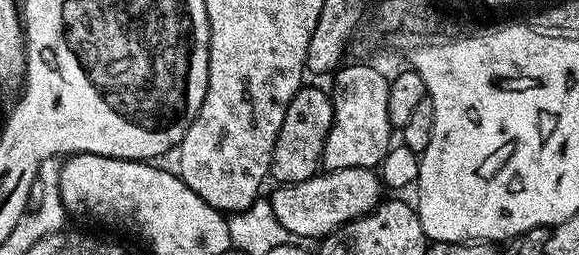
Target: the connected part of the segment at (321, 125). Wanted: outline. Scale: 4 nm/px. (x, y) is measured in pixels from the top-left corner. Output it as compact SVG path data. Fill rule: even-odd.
M311 83L304 84L302 89L293 95L289 107L285 111L285 119L281 123L281 131L277 131L277 143L271 156L270 180L279 185L301 183L305 179L316 176L320 172L323 160L325 139L329 135L329 127L333 123L332 94Z

